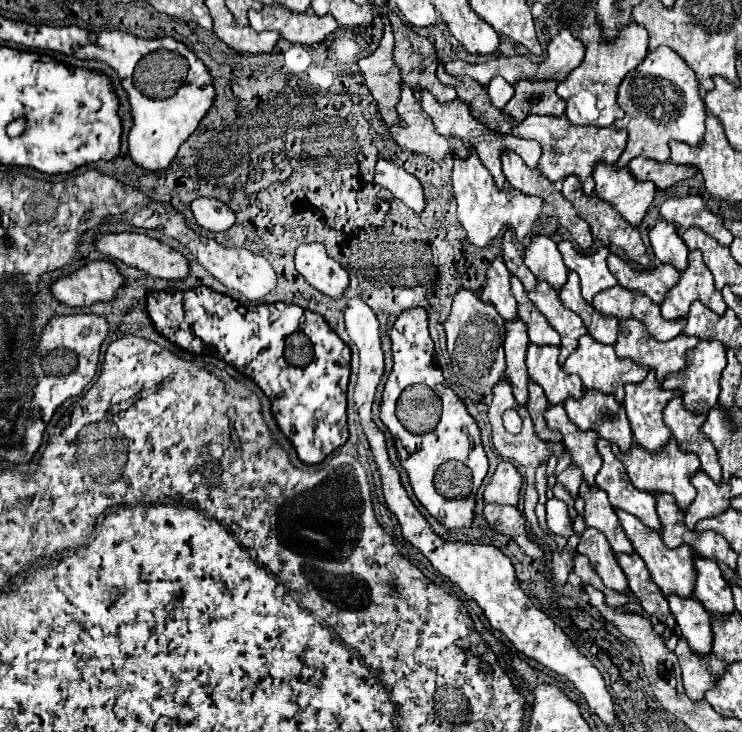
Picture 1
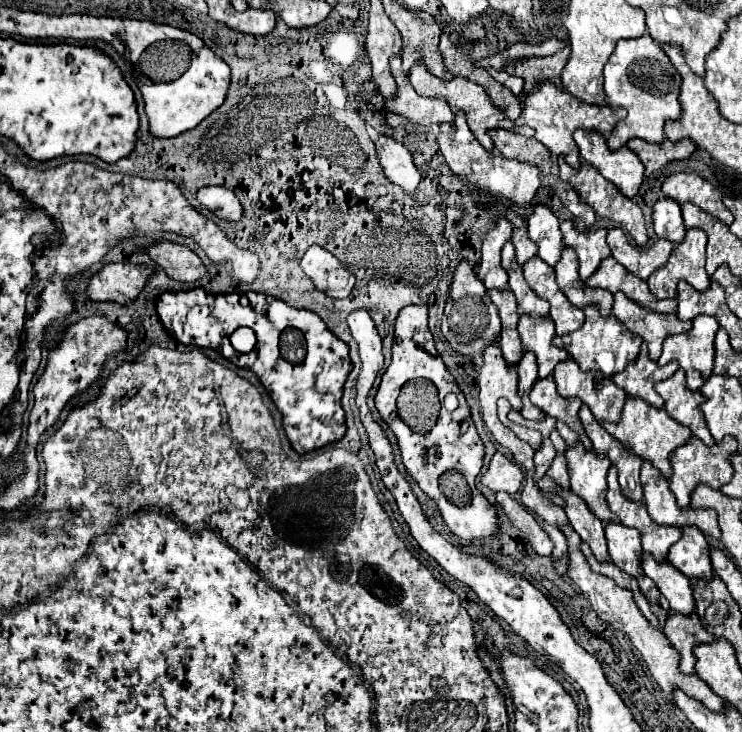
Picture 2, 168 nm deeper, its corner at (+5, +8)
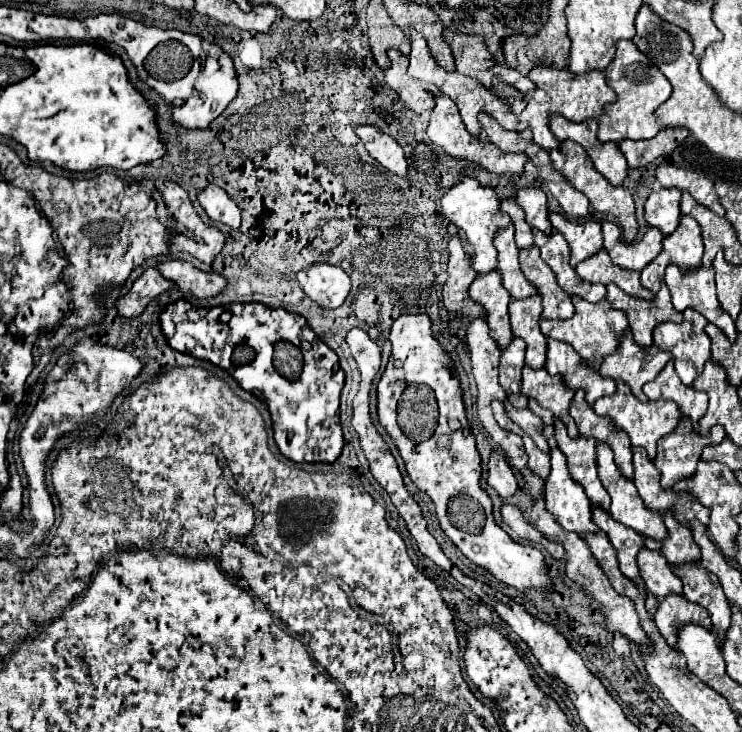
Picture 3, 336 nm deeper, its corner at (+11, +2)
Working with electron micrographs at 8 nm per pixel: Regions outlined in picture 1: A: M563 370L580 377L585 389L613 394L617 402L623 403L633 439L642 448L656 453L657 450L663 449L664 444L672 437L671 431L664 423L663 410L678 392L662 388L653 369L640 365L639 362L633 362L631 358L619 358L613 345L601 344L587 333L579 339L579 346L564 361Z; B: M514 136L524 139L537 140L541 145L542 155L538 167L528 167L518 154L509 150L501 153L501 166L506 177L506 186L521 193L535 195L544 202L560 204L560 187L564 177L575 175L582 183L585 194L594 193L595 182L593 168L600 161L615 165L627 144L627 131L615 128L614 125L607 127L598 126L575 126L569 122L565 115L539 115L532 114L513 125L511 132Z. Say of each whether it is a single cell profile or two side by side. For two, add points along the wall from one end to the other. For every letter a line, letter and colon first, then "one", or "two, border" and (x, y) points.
A: two, border (649, 369), (641, 381), (628, 382), (623, 387), (623, 402)
B: two, border (538, 166), (540, 171), (559, 188)

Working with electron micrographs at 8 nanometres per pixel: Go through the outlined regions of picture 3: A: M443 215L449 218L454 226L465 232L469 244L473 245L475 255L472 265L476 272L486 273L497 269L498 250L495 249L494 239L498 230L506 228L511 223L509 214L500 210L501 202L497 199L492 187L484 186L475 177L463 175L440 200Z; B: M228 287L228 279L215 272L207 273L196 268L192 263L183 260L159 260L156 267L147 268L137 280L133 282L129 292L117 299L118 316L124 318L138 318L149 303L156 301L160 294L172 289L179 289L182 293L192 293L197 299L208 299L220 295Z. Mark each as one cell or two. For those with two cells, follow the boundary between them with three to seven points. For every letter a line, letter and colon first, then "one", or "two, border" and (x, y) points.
A: one
B: two, border (156, 266), (166, 277), (176, 288)

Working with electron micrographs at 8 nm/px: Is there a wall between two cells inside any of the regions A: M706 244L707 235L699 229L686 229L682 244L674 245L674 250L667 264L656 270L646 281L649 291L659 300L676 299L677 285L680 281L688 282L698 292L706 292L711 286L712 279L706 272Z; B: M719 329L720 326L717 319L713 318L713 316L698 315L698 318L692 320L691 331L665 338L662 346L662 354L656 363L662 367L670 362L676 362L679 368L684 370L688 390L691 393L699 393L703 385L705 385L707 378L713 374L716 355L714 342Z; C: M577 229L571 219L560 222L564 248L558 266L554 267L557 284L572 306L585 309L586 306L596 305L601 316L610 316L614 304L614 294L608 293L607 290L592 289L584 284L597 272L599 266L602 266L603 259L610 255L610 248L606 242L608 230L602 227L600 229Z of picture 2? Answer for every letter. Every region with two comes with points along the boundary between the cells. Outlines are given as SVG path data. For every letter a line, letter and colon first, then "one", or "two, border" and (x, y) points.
A: one
B: one
C: two, border (564, 246), (567, 245), (575, 253), (577, 271), (583, 282)

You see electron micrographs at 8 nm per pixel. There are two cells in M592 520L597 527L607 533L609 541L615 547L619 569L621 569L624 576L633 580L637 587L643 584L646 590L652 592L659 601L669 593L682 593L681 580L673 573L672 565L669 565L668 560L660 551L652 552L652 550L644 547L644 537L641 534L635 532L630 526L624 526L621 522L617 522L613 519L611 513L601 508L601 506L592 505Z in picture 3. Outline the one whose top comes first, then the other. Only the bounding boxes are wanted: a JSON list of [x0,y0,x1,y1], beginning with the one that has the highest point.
[[592,505,644,587],[637,548,682,601]]

